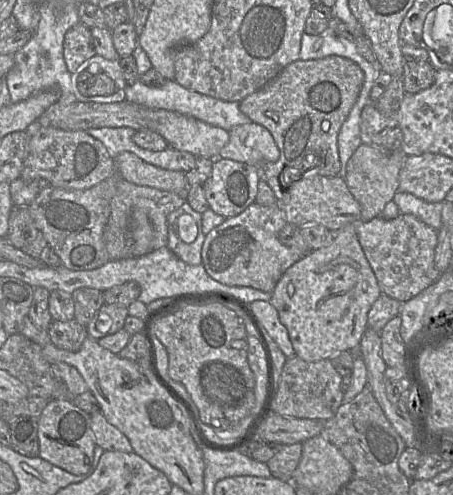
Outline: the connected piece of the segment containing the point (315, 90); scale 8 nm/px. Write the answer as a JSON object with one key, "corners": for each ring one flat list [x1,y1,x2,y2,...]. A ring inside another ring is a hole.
{"corners":[[329,55,323,58,319,58,319,59,311,59,311,60,298,59,297,61,292,62,289,65,287,65,285,68,283,68,274,79,269,81,261,89,248,95,247,97,245,97,243,100,239,102,240,111,243,114,245,114,247,117,249,117,253,123,256,123,256,124,259,124,265,127,271,133,279,149,279,159,277,161,262,164,260,167,261,178,265,179,268,185,271,187,271,189,273,190,276,196,277,201,282,200,283,194,284,194,284,192,282,191,282,178,286,180,285,182,287,183,287,182,295,182,300,178,306,178,306,177,313,176,313,175,322,175,325,177,335,177,338,175,340,168,341,168,339,152,338,152,338,134,339,134,342,124,347,119,351,109,355,105,360,95,361,89,363,87,363,83,364,83,363,70,359,67,357,63,355,63,353,60,349,58,345,58,345,57,341,57,337,55],[309,153,318,154,320,156,320,163,314,169,302,171,303,159],[287,169,297,169,299,171,296,174,293,174,293,178,291,180,287,181,287,176,290,176,290,175,286,175]]}

